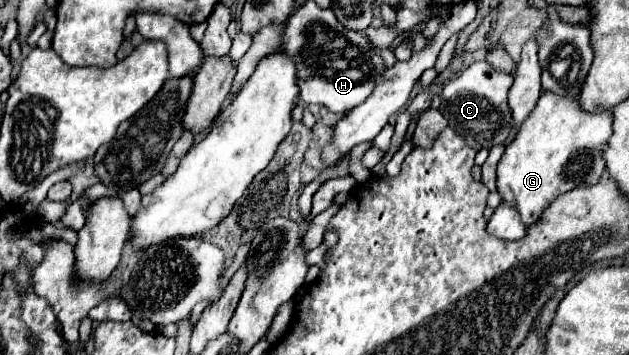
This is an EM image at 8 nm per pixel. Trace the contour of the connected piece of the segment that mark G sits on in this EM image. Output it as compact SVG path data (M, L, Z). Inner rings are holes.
M543 91L533 115L507 145L497 165L497 191L503 201L509 201L519 211L525 225L533 225L557 195L579 185L595 185L601 179L605 171L603 149L611 135L611 123L611 109L585 111L579 95L557 97L553 91Z

